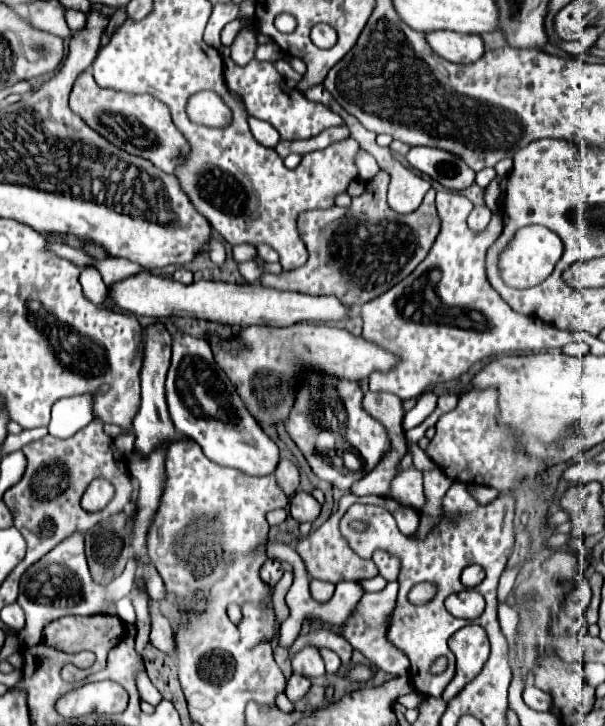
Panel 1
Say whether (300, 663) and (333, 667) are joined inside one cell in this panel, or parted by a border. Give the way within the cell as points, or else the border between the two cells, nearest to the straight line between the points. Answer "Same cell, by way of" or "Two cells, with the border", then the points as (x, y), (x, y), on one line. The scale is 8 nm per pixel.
Two cells, with the border (320, 647), (320, 653), (322, 656), (322, 661), (324, 661), (325, 663), (326, 672)

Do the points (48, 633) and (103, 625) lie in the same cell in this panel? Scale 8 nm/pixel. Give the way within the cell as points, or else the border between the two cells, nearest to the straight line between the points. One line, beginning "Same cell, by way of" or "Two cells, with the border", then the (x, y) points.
Same cell, by way of (51, 636), (90, 625)

